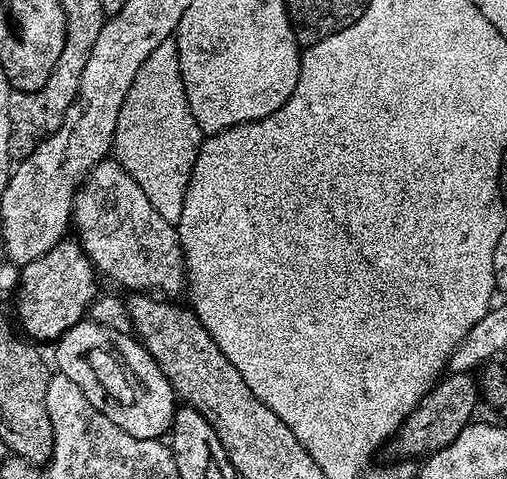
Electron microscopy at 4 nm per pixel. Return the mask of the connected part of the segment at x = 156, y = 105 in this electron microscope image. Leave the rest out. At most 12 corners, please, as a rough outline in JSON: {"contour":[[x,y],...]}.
{"contour":[[174,38],[121,105],[113,155],[178,224],[201,132]]}

